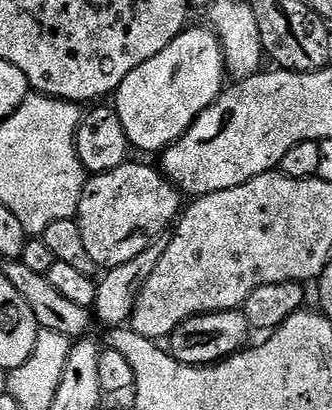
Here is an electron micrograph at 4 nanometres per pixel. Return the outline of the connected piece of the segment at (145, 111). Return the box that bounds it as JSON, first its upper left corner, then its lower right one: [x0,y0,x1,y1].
[113,28,224,152]

